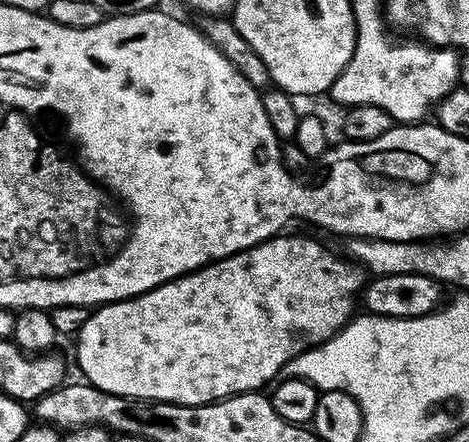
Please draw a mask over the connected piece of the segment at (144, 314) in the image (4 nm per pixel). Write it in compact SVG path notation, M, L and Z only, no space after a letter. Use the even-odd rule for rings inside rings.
M287 236L270 237L267 241L254 245L252 249L234 253L220 261L212 261L210 265L202 265L200 269L194 269L193 272L172 281L166 281L164 285L150 289L148 293L143 293L139 297L98 306L88 316L85 327L81 327L74 342L79 369L87 376L84 377L86 384L106 393L133 397L141 401L172 401L174 405L207 405L211 401L221 401L224 397L234 397L237 393L254 393L262 390L264 388L262 385L266 381L274 382L294 357L301 355L306 349L325 343L351 320L356 312L355 301L357 305L357 298L362 294L365 286L364 270L356 262L343 255L338 257L333 250L326 249L321 242L314 241L311 237Z

